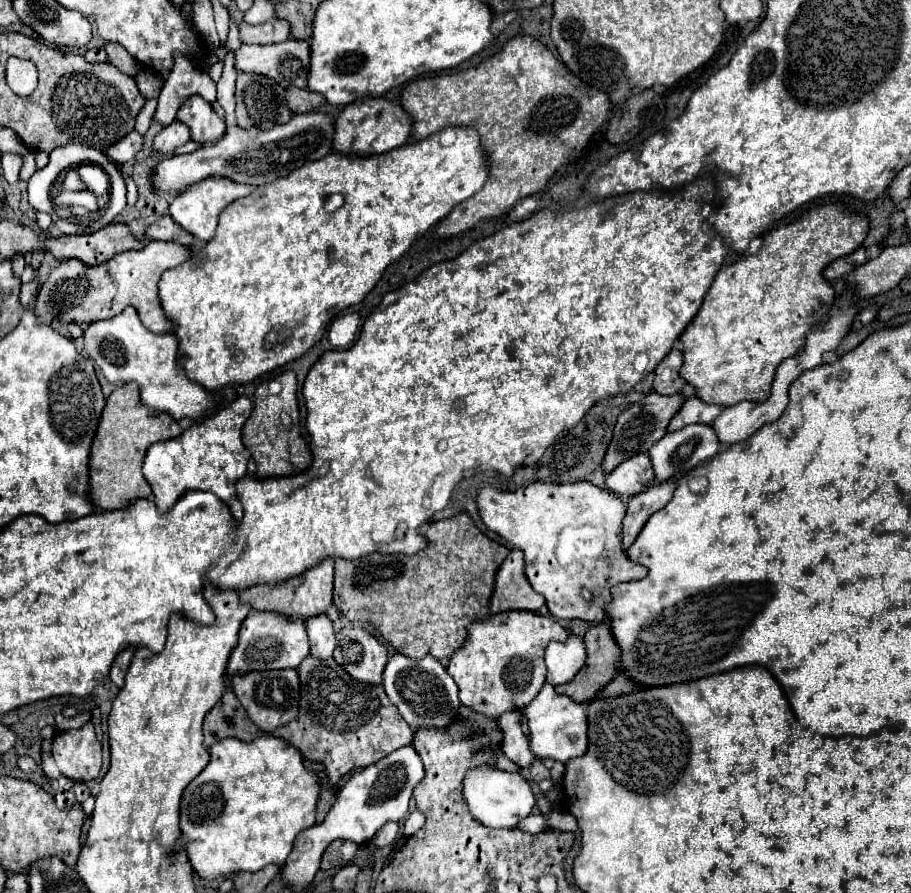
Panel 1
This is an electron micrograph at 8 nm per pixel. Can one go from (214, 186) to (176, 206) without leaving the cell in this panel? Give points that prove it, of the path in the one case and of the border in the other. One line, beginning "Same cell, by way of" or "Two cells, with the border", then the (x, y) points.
Same cell, by way of (205, 186)

